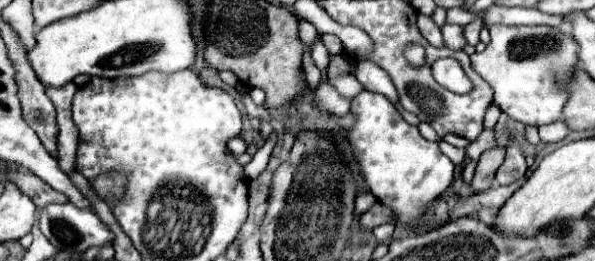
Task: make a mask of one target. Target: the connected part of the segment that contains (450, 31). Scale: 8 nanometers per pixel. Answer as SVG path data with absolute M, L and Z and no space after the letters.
M445 24L441 28L443 38L445 38L445 44L449 46L449 48L453 48L453 50L459 50L463 44L465 44L465 40L463 40L463 34L461 34L461 26L457 26L457 24Z

